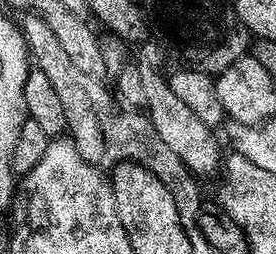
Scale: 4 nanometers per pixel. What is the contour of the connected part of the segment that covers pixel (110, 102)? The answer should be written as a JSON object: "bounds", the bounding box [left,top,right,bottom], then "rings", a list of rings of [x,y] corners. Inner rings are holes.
{"bounds":[20,17,204,238],"rings":[[[41,17],[29,18],[21,20],[20,26],[22,35],[26,38],[26,46],[33,66],[47,74],[48,81],[55,87],[64,109],[66,130],[80,155],[93,167],[99,168],[101,163],[109,163],[112,169],[120,163],[127,162],[130,156],[134,155],[131,163],[142,164],[156,177],[160,177],[164,185],[168,185],[176,201],[176,207],[182,207],[179,213],[186,236],[189,238],[200,234],[202,230],[198,227],[198,215],[204,210],[204,204],[202,204],[202,191],[198,188],[199,180],[186,167],[184,161],[164,145],[163,138],[153,127],[148,114],[135,113],[133,110],[119,106],[111,88],[109,91],[102,84],[104,82],[101,78],[80,73],[78,66],[71,62],[71,58],[67,56],[66,50],[60,45],[59,38],[52,33],[46,20]]]}

